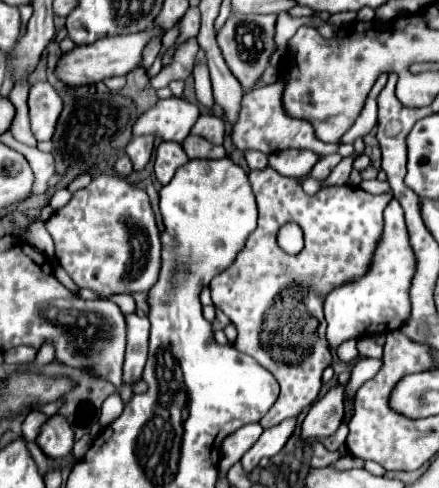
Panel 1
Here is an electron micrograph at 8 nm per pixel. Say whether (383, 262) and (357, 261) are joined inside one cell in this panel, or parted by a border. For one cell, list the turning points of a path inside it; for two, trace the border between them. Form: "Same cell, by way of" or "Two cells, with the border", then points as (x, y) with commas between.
Two cells, with the border (343, 285), (347, 282), (358, 280), (367, 273), (371, 260), (374, 258), (376, 249), (378, 249), (379, 244), (382, 242), (383, 235)

